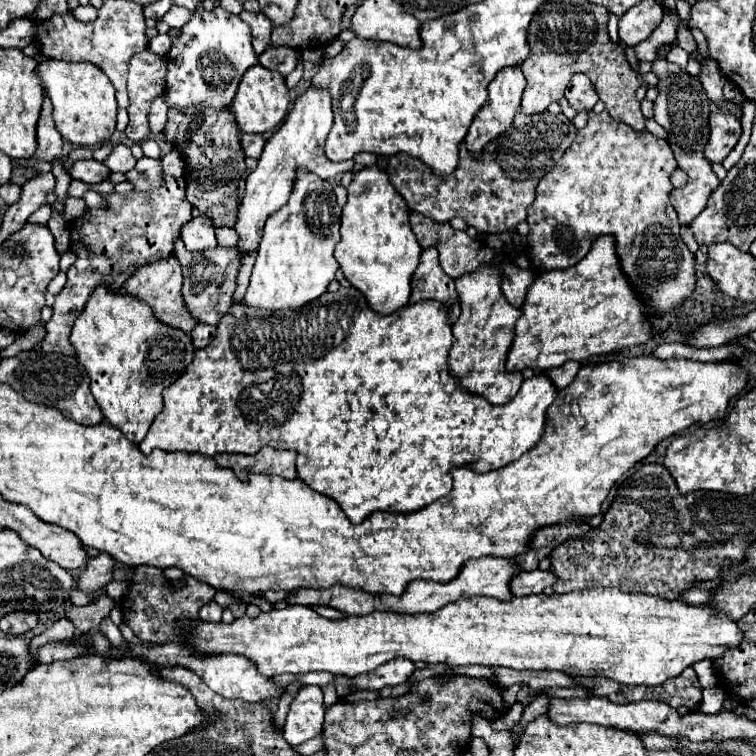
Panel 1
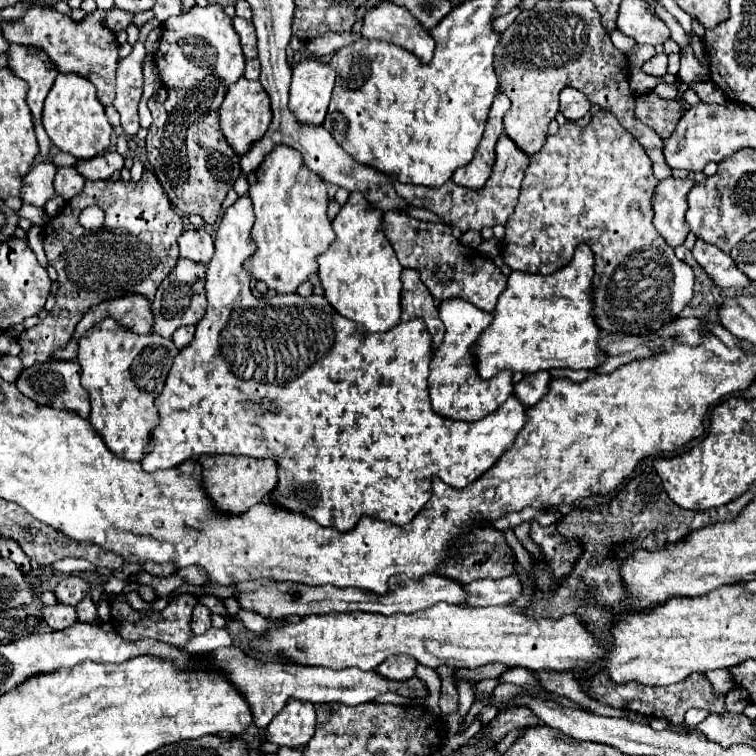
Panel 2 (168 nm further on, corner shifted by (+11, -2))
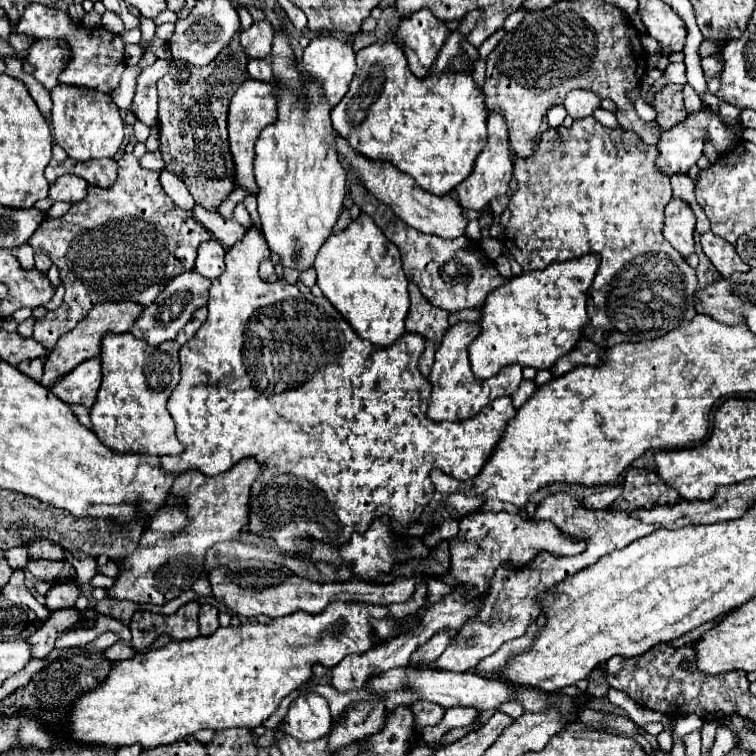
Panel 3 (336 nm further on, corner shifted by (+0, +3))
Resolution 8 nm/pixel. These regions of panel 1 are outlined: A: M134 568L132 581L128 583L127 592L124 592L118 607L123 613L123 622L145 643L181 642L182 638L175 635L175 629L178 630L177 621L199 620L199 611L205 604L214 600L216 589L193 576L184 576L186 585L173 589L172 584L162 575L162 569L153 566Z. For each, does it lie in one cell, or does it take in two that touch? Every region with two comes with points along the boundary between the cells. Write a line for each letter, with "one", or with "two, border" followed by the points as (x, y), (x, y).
A: one

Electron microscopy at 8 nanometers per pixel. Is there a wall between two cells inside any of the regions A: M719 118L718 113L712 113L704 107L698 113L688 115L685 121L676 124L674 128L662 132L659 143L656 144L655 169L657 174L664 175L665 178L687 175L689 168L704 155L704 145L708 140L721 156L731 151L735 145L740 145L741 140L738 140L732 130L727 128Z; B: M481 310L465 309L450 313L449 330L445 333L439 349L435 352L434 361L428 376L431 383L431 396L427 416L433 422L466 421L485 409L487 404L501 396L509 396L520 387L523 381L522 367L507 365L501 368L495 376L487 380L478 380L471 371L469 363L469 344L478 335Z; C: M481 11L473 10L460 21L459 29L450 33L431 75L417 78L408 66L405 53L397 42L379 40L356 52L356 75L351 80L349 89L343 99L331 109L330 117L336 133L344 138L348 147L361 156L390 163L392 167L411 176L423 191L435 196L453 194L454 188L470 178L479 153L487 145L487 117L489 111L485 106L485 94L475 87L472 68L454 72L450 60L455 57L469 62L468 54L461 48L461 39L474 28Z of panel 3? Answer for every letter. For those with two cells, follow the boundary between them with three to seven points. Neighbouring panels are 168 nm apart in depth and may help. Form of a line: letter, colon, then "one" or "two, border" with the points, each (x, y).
A: one
B: two, border (478, 321), (457, 321), (450, 326)
C: one

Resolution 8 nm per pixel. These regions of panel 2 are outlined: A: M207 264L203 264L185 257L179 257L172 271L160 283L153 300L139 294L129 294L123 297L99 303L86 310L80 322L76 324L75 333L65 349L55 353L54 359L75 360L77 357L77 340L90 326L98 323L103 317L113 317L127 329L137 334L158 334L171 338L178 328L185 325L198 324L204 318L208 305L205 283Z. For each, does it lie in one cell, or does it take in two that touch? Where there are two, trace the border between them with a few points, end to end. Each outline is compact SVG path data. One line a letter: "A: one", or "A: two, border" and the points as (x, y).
A: two, border (151, 300), (151, 310), (154, 318), (153, 333)

